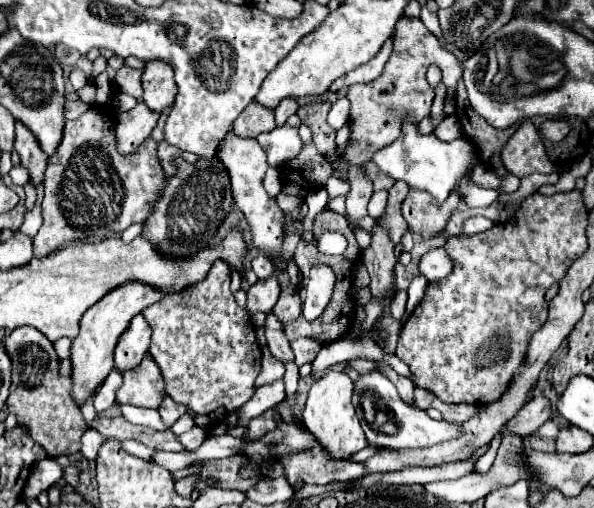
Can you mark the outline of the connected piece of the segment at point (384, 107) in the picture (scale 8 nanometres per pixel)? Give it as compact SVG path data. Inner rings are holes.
M402 18L396 24L396 32L392 36L394 50L390 56L390 64L386 64L384 74L376 78L370 84L356 84L348 88L346 98L352 104L350 112L350 126L352 126L352 138L350 148L346 150L344 158L350 164L350 194L346 196L346 212L352 228L358 228L358 220L362 220L366 212L366 204L372 196L372 182L364 176L362 164L366 164L366 150L368 154L392 144L396 138L400 138L400 128L404 120L420 122L430 114L434 88L426 82L426 70L430 64L436 64L442 71L442 82L449 89L456 89L457 82L462 78L462 65L454 54L444 50L438 42L438 38L424 26L420 18ZM396 110L396 112L394 112Z

